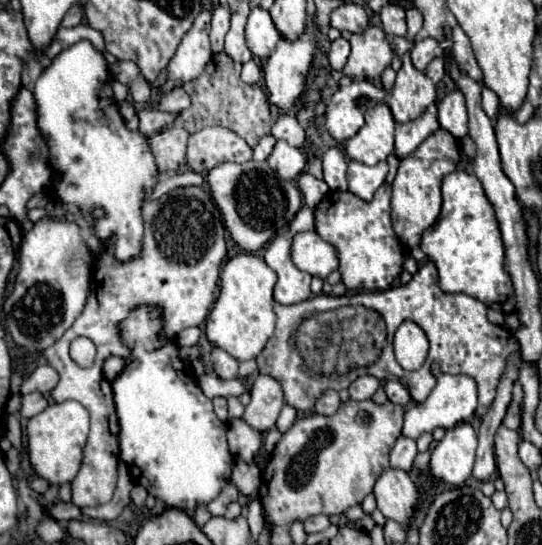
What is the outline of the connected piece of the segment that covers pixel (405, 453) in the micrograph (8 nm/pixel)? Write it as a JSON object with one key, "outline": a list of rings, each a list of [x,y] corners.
{"outline":[[[399,437],[395,447],[391,449],[391,467],[393,469],[403,469],[403,471],[411,471],[413,459],[417,455],[417,447],[413,439],[407,437]]]}

